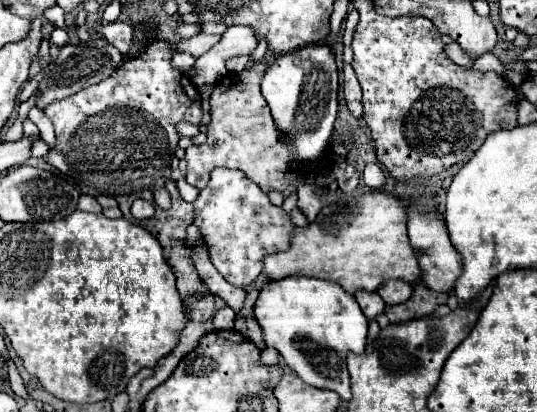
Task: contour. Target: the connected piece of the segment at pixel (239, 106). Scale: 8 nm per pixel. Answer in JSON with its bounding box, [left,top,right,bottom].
[186,62,334,198]

